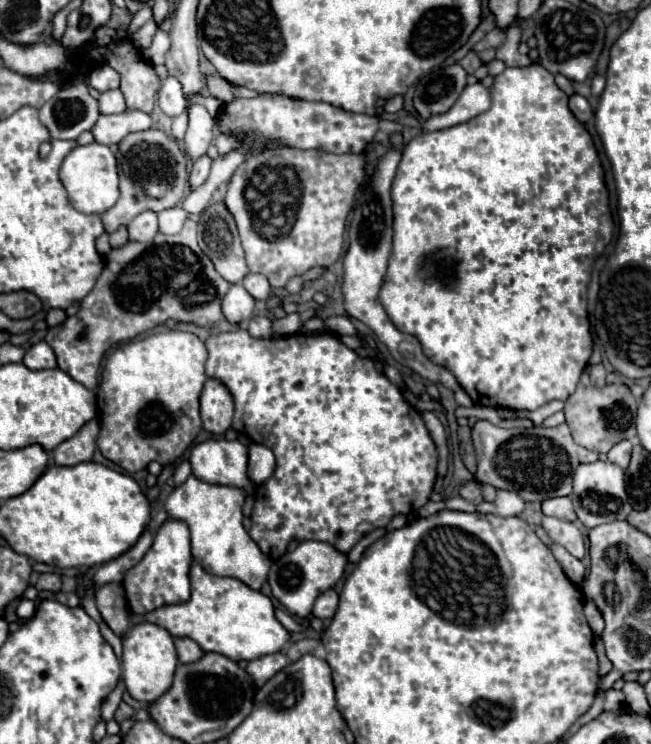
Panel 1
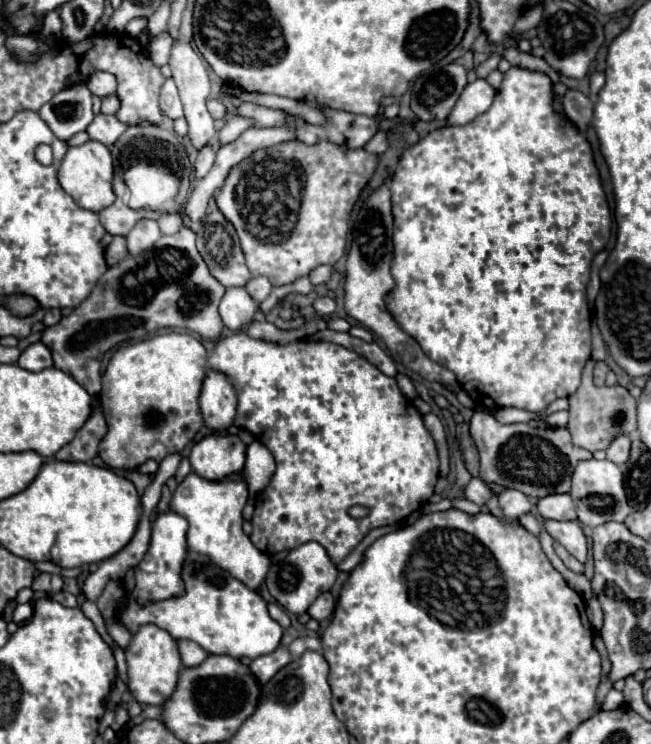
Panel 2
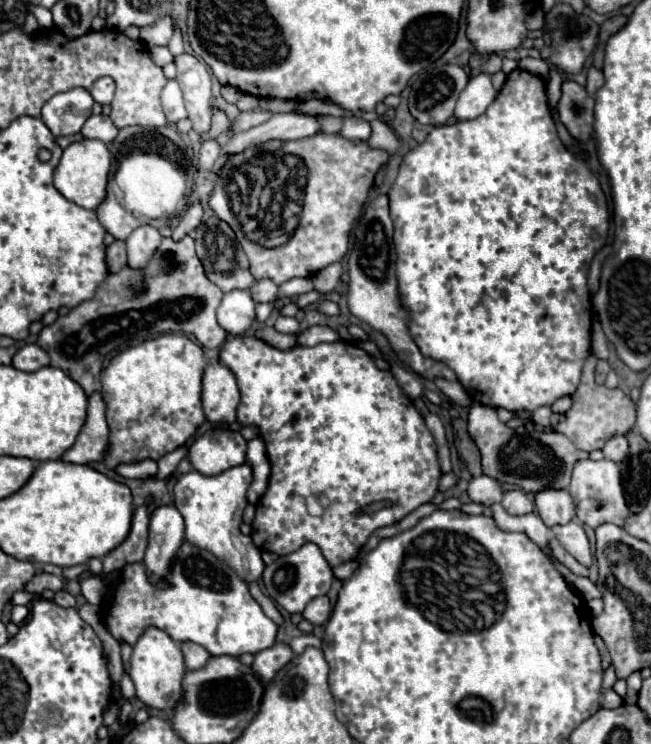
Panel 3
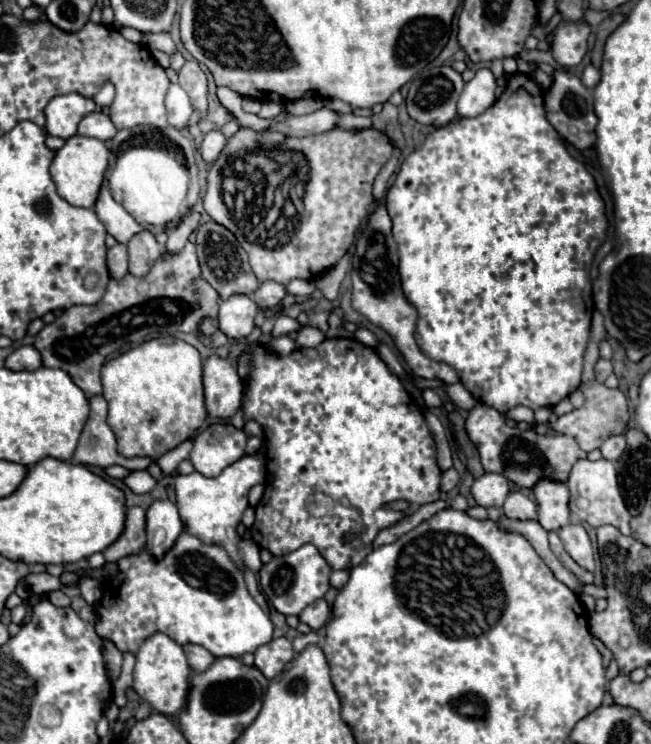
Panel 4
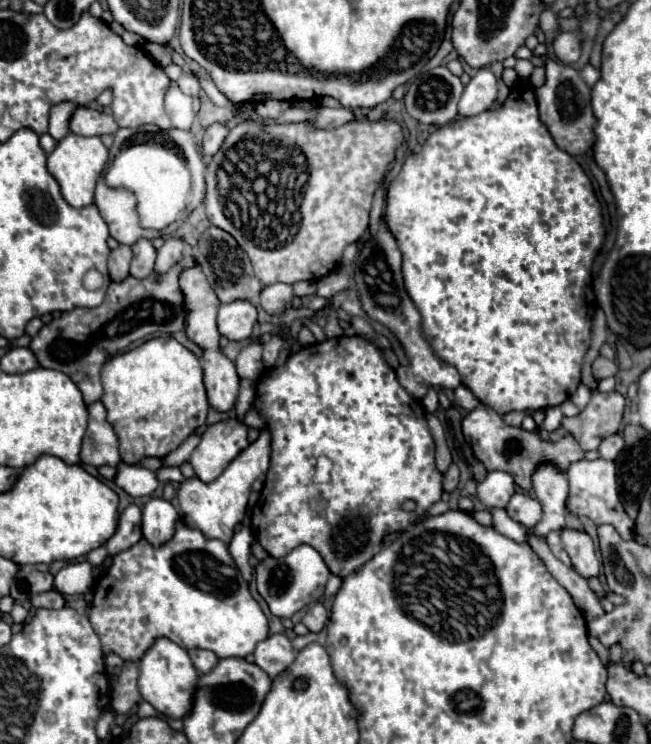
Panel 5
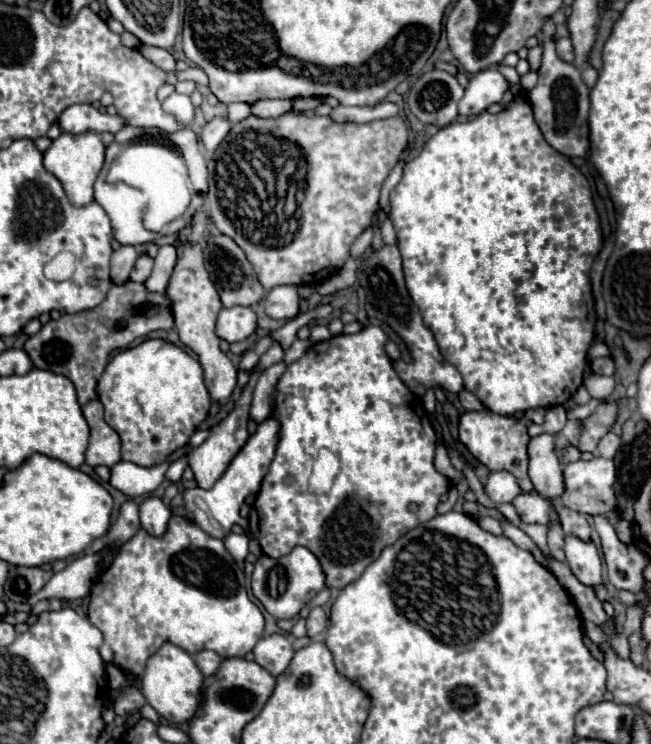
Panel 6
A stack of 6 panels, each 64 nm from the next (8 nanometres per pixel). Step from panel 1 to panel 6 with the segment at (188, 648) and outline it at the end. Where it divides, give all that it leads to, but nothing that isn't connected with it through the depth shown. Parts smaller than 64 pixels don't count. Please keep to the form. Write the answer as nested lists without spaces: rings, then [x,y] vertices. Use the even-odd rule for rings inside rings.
[[[200,650],[200,652],[194,654],[194,662],[196,662],[196,666],[200,668],[200,672],[204,676],[212,676],[218,670],[222,658],[212,650]]]

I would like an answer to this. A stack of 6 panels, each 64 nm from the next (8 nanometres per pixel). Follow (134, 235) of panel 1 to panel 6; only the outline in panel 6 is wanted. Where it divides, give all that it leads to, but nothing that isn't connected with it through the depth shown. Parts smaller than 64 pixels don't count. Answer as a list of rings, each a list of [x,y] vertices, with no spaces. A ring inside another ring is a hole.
[[[142,246],[140,252],[138,252],[138,260],[136,260],[136,264],[134,264],[134,270],[130,272],[130,280],[134,280],[134,282],[144,282],[144,280],[150,276],[152,266],[154,266],[154,260],[146,254],[146,246]]]

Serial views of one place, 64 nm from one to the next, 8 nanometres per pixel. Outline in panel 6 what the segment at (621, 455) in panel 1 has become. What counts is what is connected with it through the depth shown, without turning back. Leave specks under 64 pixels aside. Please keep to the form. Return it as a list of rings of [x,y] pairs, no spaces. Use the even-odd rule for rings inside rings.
[[[610,432],[610,434],[606,434],[600,440],[600,444],[598,444],[598,456],[602,456],[602,458],[614,458],[618,448],[620,448],[620,438],[614,432]]]

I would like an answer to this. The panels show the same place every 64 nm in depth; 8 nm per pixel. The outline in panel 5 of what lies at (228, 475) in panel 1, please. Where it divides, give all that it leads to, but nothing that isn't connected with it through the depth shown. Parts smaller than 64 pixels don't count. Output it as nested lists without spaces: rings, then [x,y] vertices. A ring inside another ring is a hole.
[[[236,418],[210,424],[190,456],[190,464],[202,482],[216,480],[222,470],[248,446],[248,428]]]

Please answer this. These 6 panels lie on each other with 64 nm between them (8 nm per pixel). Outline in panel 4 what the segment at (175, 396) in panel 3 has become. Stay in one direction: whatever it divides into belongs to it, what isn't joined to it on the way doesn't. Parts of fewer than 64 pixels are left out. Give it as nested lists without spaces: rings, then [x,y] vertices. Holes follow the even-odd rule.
[[[154,338],[102,366],[102,396],[108,402],[108,424],[124,458],[160,458],[184,440],[192,438],[206,420],[202,358],[184,340],[164,344]]]

